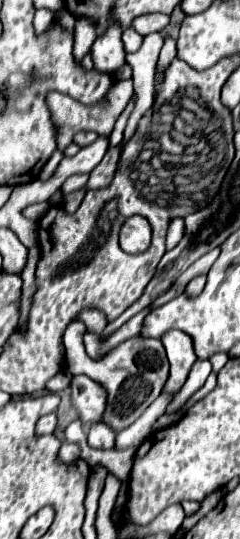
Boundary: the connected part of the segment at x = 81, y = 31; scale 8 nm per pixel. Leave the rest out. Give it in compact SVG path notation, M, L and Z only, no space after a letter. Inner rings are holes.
M76 19L76 35L74 35L74 49L72 49L76 63L80 63L90 53L94 39L96 39L94 25L90 25L90 21L86 21L86 19L84 21Z

